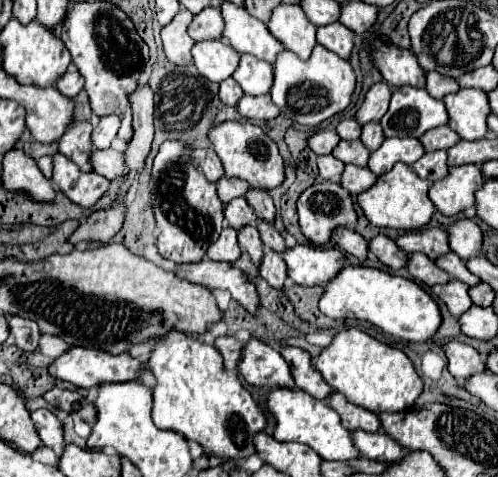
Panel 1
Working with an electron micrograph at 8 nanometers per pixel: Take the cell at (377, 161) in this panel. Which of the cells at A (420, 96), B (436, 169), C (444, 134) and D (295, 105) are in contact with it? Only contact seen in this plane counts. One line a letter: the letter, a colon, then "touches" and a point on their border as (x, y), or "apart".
A: touches (404, 137)
B: touches (418, 158)
C: touches (423, 145)
D: apart

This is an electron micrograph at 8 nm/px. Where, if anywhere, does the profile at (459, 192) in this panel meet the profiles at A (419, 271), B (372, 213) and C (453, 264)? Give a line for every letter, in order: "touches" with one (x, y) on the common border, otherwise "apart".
A: apart
B: touches (431, 199)
C: apart

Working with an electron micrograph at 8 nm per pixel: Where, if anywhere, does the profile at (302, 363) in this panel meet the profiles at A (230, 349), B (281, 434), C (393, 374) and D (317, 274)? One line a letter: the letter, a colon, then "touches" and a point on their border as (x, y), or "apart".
A: apart
B: touches (309, 393)
C: touches (322, 376)
D: apart

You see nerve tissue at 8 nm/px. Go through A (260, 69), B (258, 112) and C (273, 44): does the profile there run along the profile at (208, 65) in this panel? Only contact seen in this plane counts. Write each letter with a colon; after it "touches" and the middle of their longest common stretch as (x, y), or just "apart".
A: touches (237, 66)
B: apart
C: touches (232, 47)

